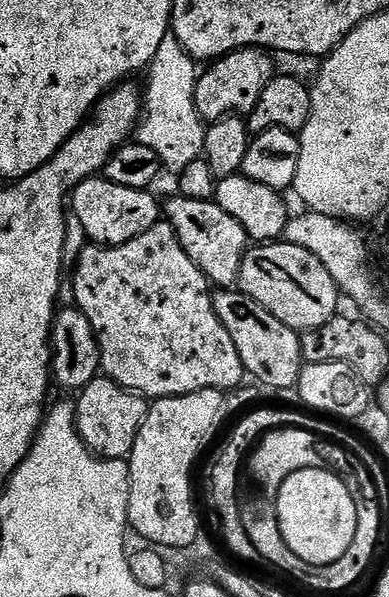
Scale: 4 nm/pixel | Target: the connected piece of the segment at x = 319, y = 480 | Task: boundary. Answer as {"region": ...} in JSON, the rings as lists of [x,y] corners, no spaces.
{"region":[[[305,468],[293,472],[274,495],[276,515],[281,536],[305,564],[329,565],[341,559],[350,550],[357,533],[361,506],[351,490],[334,474],[331,468]]]}

